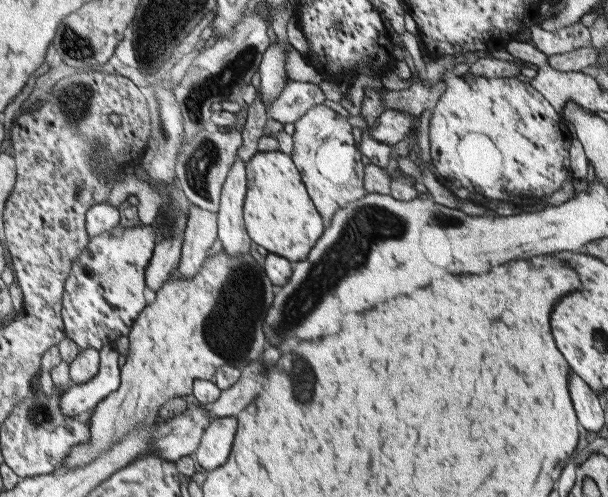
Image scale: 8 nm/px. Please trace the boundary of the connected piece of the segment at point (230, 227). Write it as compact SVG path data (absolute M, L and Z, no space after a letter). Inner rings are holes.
M236 157L223 184L217 213L219 241L223 244L223 251L233 256L250 254L253 243L243 222L246 189L246 164L240 157Z

